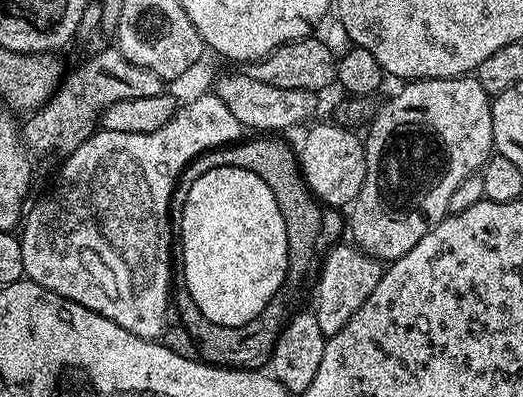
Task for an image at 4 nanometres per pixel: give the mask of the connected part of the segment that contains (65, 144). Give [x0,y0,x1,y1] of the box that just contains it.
[21,50,165,156]

